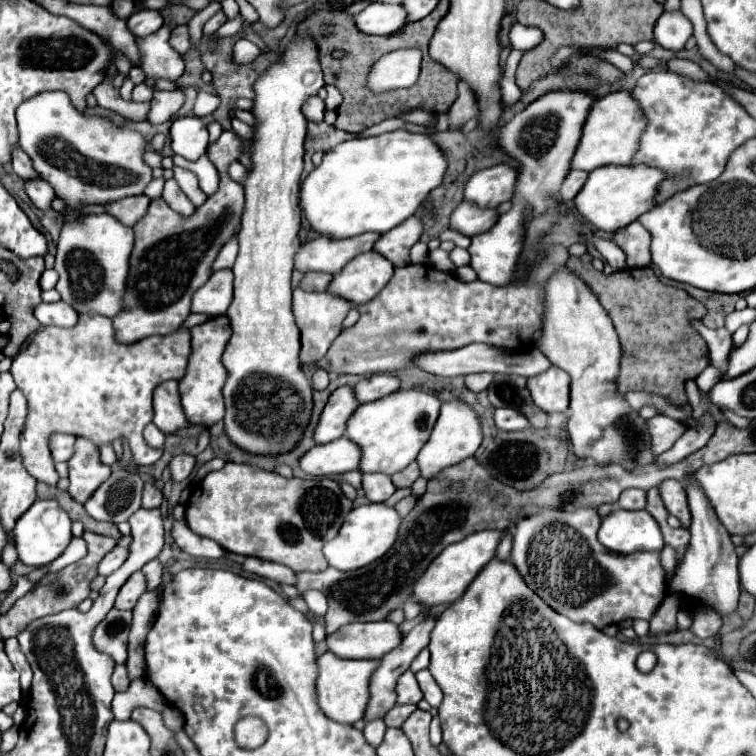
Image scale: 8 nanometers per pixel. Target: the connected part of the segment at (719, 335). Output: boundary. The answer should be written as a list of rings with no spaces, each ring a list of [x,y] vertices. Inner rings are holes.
[[[694,323],[694,327],[698,329],[698,333],[704,337],[704,341],[708,343],[710,349],[710,363],[722,367],[722,371],[726,373],[726,359],[728,359],[728,351],[732,347],[732,333],[728,329],[708,329],[704,323]]]

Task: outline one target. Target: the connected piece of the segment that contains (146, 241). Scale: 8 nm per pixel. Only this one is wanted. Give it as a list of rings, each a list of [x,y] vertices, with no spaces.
[[[224,131],[220,139],[208,147],[208,157],[218,161],[220,189],[206,199],[198,211],[182,219],[172,211],[162,197],[152,199],[148,213],[134,225],[134,251],[130,255],[130,275],[126,281],[126,295],[122,297],[122,311],[114,315],[116,343],[132,345],[150,335],[168,335],[176,331],[190,315],[190,299],[210,277],[210,265],[216,259],[222,245],[232,237],[240,225],[244,209],[244,187],[234,183],[226,167],[240,155],[240,137],[232,131]]]

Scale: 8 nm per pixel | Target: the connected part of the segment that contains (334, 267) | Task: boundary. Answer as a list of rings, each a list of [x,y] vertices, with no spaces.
[[[362,233],[350,239],[328,239],[328,237],[310,239],[294,255],[294,267],[302,273],[308,271],[338,273],[356,255],[370,251],[376,239],[378,233]]]

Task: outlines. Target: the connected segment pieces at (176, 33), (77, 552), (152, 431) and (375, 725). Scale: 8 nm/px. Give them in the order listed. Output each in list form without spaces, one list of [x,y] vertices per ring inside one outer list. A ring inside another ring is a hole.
[[[178,25],[172,29],[172,35],[170,35],[170,45],[180,53],[184,55],[190,45],[188,45],[188,27],[186,25]]]
[[[72,537],[70,545],[66,547],[66,551],[64,551],[58,559],[54,559],[54,563],[46,565],[46,569],[48,569],[48,573],[60,571],[60,569],[64,569],[64,567],[66,567],[66,565],[70,565],[70,563],[80,561],[84,555],[86,555],[86,543],[84,543],[84,539]]]
[[[148,423],[146,429],[144,429],[144,439],[146,439],[146,443],[148,443],[150,447],[158,447],[158,449],[162,449],[162,447],[164,447],[164,439],[166,439],[166,435],[164,435],[154,423]]]
[[[376,719],[376,721],[370,721],[366,723],[364,727],[364,737],[366,737],[366,743],[370,743],[374,749],[382,743],[382,737],[384,737],[384,731],[386,731],[386,725],[382,719]]]

